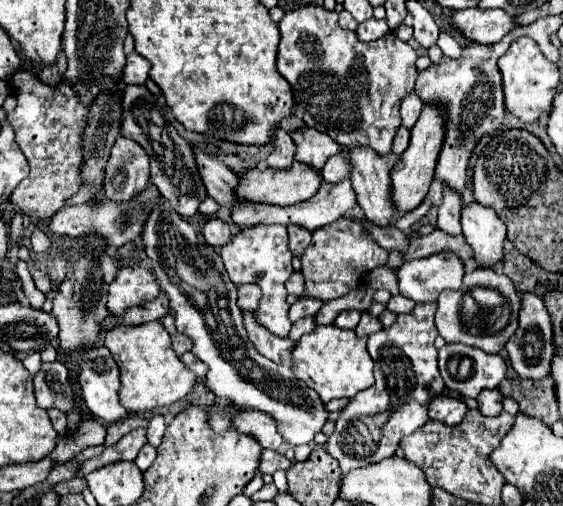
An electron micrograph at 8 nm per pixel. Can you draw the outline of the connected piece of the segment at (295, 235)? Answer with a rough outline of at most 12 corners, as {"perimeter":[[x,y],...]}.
{"perimeter":[[288,226],[292,254],[304,254],[312,234]]}

